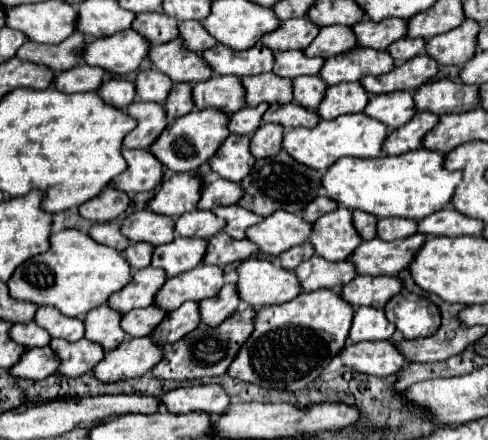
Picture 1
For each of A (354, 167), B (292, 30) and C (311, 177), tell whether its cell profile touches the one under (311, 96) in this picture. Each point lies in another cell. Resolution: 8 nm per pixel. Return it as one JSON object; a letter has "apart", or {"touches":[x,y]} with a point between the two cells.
{"A":"apart","B":"apart","C":"apart"}

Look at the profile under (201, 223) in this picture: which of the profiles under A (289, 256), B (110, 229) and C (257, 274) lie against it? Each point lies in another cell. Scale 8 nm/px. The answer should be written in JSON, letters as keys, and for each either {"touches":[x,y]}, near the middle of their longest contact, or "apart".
{"A":"apart","B":"apart","C":"apart"}

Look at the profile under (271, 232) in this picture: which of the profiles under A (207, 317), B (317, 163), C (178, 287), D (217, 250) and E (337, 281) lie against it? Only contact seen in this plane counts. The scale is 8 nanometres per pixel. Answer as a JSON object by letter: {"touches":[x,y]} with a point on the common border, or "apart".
{"A":"apart","B":"apart","C":"apart","D":{"touches":[253,243]},"E":"apart"}

